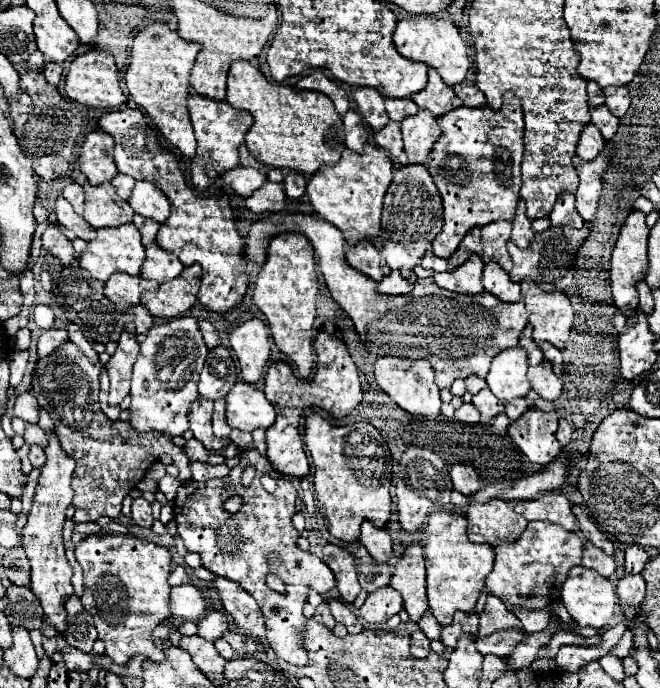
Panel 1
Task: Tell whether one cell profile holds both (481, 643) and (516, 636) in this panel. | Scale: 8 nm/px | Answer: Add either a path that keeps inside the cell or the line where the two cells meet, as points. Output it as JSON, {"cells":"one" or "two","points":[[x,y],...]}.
{"cells":"one","points":[[498,649]]}

